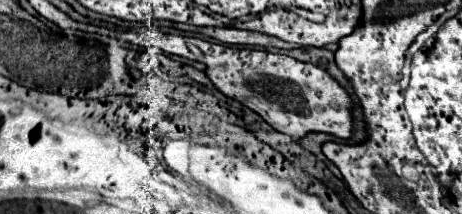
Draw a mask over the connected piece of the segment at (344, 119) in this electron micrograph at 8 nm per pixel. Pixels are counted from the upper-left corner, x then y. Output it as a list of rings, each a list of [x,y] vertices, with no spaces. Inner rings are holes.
[[[194,36],[178,38],[178,54],[206,64],[206,76],[218,92],[258,112],[264,122],[288,134],[292,140],[302,140],[310,132],[326,132],[340,140],[352,136],[352,100],[348,92],[318,66],[256,48],[212,44]]]

